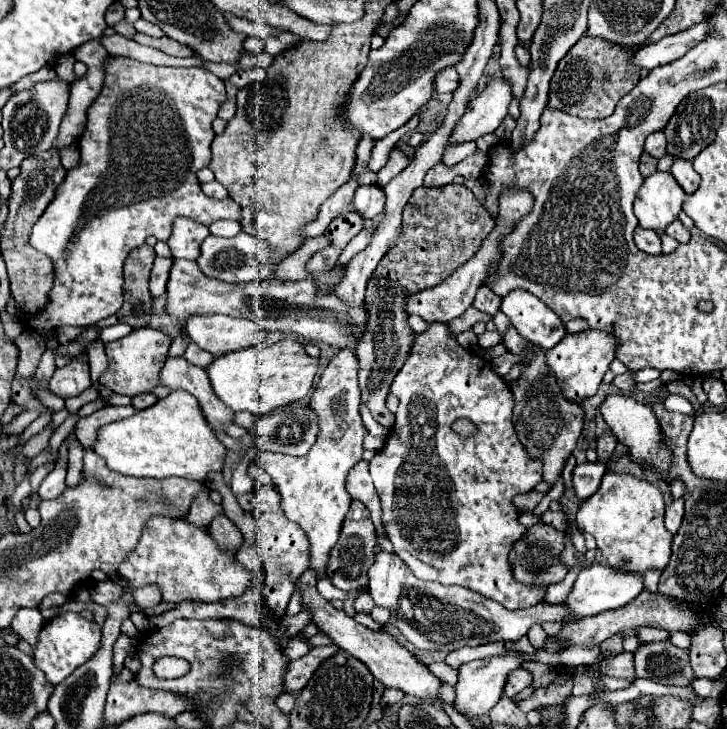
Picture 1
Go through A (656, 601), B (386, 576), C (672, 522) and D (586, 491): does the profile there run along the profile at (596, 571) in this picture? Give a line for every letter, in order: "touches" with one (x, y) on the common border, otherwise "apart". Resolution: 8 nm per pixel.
A: touches (604, 611)
B: touches (565, 611)
C: apart
D: apart

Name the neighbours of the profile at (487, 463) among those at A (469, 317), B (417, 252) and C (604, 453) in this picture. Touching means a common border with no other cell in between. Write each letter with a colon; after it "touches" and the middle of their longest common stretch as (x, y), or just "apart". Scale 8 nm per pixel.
A: touches (450, 329)
B: touches (403, 364)
C: apart

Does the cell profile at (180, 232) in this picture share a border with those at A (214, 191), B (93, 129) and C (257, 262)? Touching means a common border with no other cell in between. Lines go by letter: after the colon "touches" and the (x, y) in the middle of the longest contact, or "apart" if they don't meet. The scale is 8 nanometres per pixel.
A: apart
B: touches (187, 217)
C: touches (200, 245)

